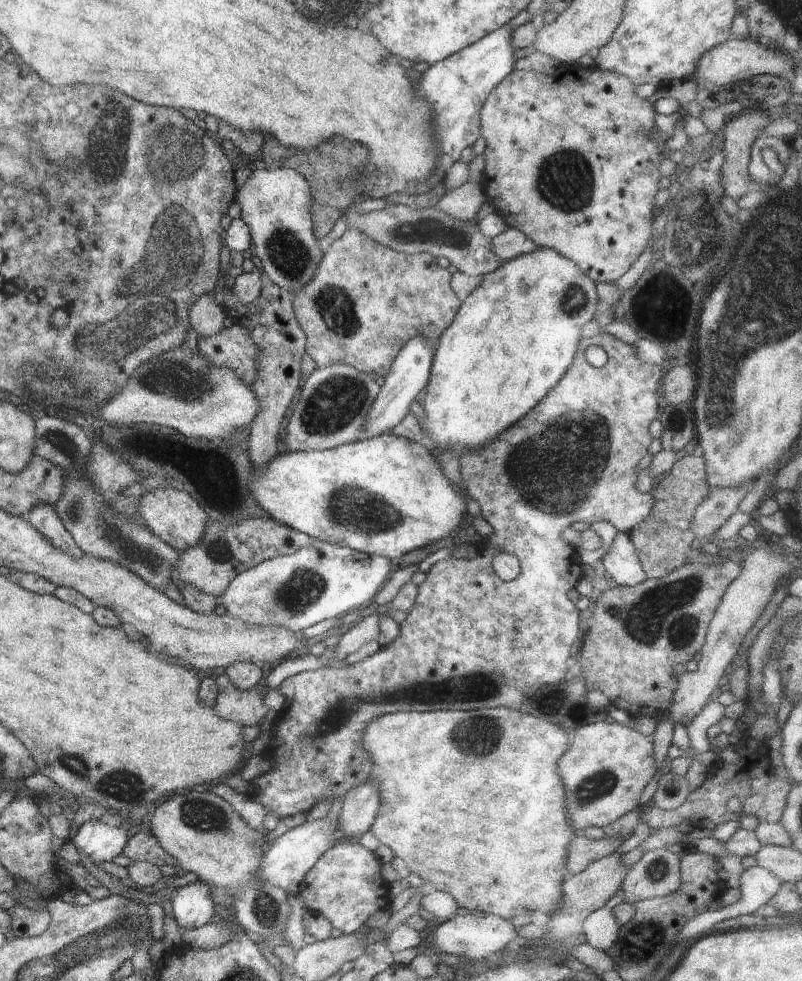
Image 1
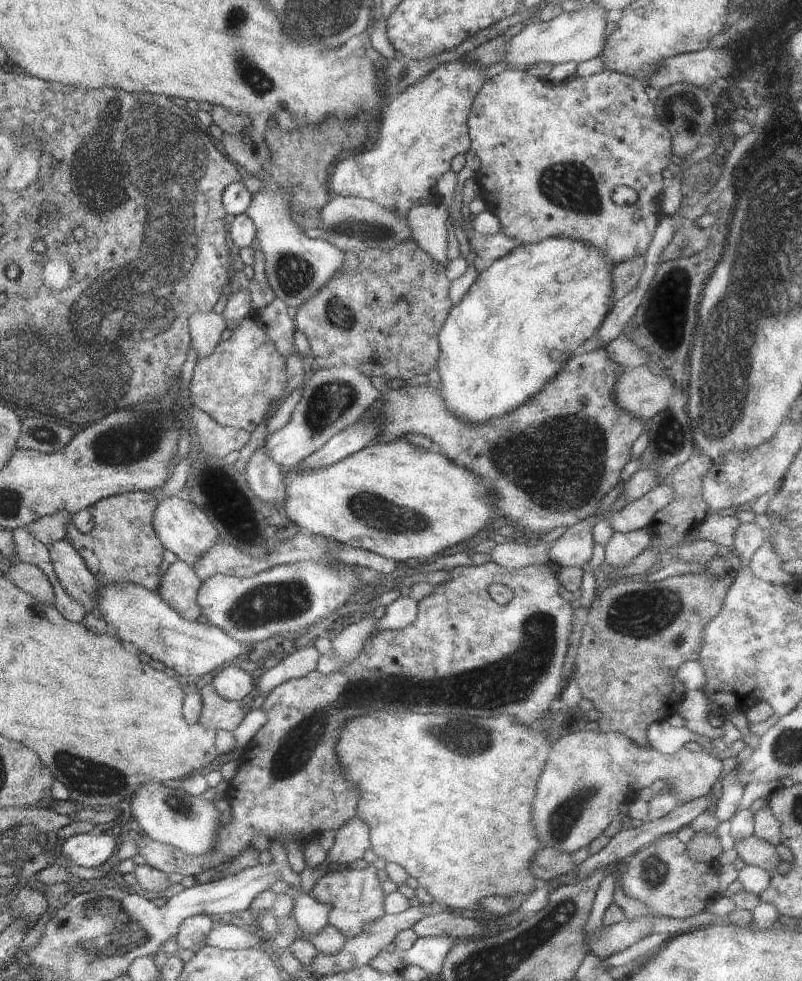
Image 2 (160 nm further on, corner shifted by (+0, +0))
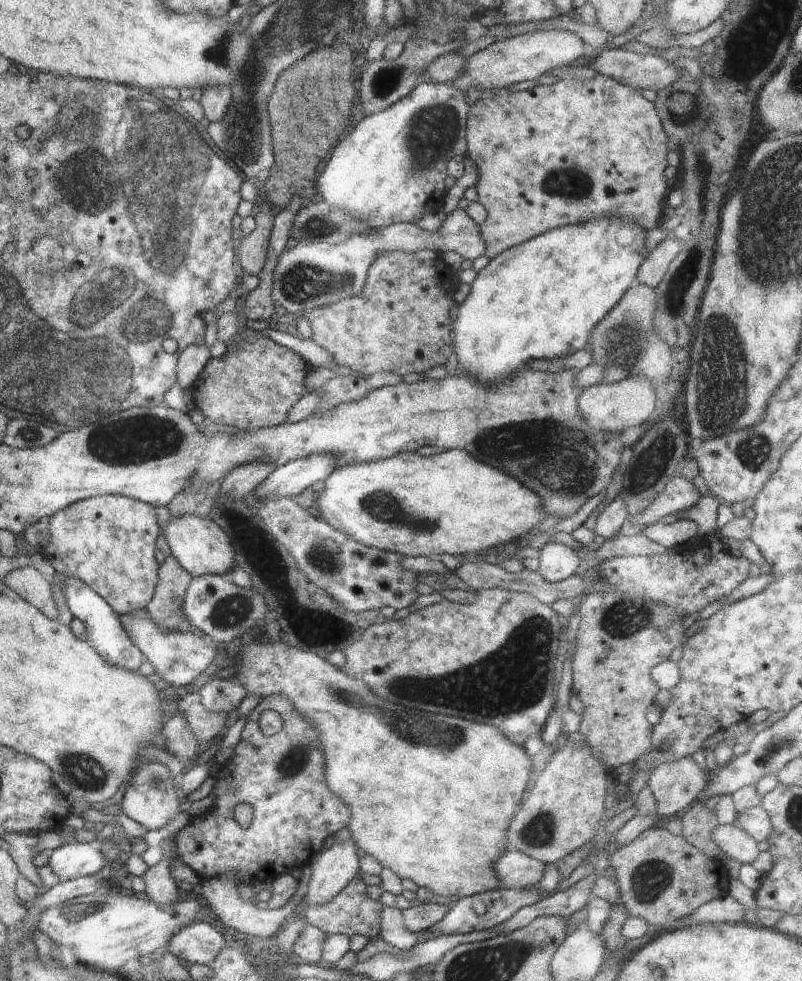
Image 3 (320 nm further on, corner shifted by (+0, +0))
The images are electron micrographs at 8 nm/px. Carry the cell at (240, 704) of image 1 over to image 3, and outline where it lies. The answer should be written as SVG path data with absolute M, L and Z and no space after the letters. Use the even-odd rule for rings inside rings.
M197 689L194 693L182 692L177 714L186 720L186 728L194 732L197 741L212 740L219 735L224 726L231 722L231 716L224 712L206 710Z

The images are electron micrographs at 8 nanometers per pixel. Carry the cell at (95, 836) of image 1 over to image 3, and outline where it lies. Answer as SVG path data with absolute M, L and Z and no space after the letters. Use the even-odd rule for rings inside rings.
M66 843L52 851L47 866L60 881L90 877L100 874L106 858L102 854L92 848L92 843Z

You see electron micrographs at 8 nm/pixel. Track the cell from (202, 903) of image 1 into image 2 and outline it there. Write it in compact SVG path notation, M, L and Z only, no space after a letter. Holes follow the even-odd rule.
M196 915L186 919L177 932L178 946L182 946L189 954L195 954L205 946L213 926L214 922L206 915Z

